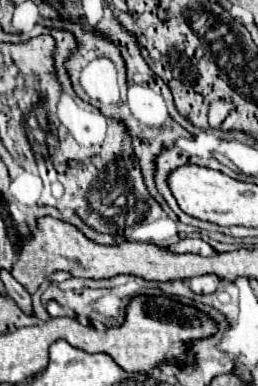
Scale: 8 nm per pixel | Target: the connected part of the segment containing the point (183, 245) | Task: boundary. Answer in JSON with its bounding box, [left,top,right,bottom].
[170,239,216,255]

